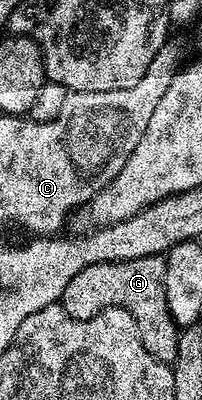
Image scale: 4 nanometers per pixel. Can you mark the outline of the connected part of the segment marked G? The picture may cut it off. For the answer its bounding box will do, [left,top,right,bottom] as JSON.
[59,255,178,364]

